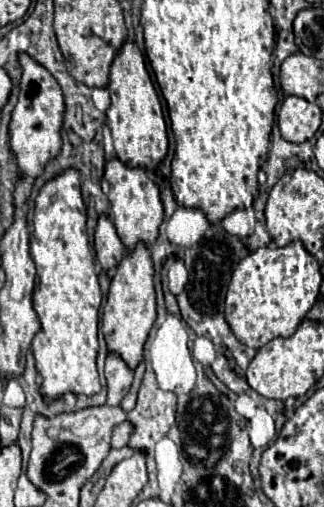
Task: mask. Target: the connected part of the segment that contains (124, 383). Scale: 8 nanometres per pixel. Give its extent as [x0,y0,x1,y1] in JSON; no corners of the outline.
[106,354,134,406]

